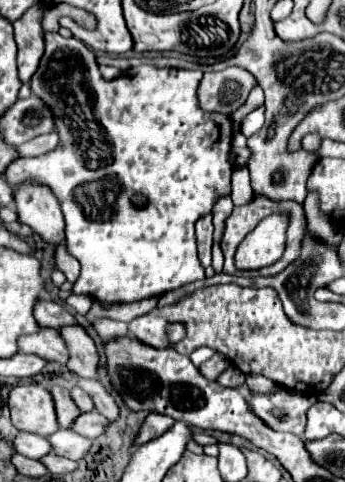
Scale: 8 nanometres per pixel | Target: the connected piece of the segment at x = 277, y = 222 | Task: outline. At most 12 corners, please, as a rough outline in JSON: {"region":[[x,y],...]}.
{"region":[[287,215],[265,217],[235,251],[261,269],[285,249]]}

